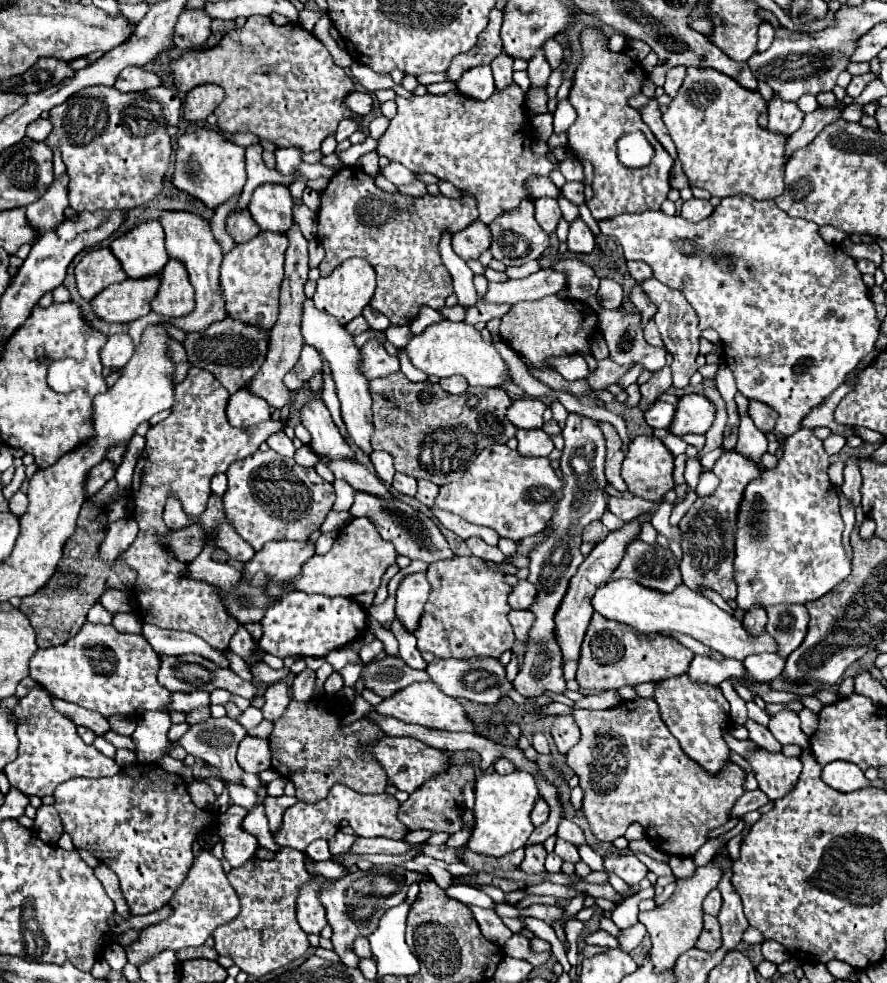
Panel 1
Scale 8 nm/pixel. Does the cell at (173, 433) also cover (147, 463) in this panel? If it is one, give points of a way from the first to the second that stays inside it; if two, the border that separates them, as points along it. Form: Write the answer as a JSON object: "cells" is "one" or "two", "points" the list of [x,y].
{"cells":"one","points":[[163,454]]}

